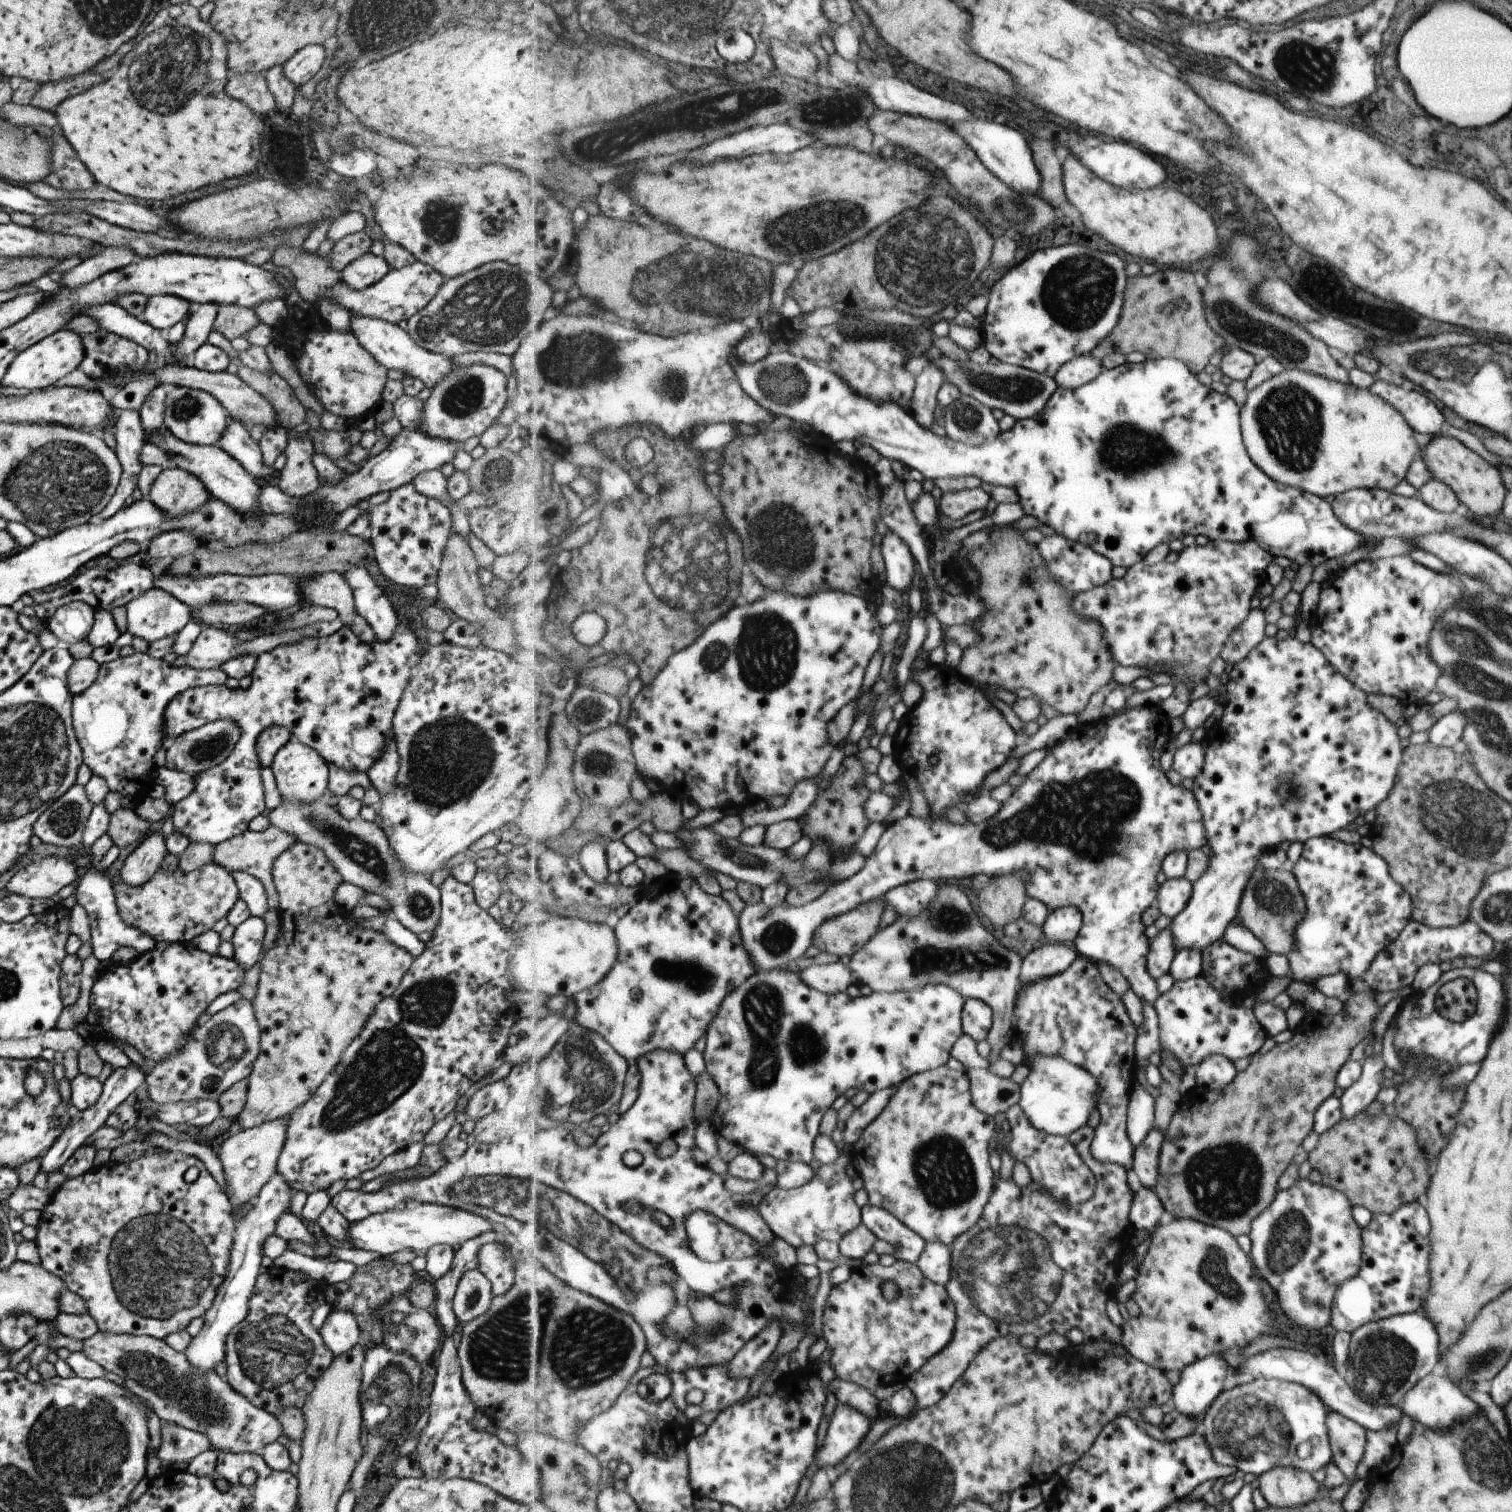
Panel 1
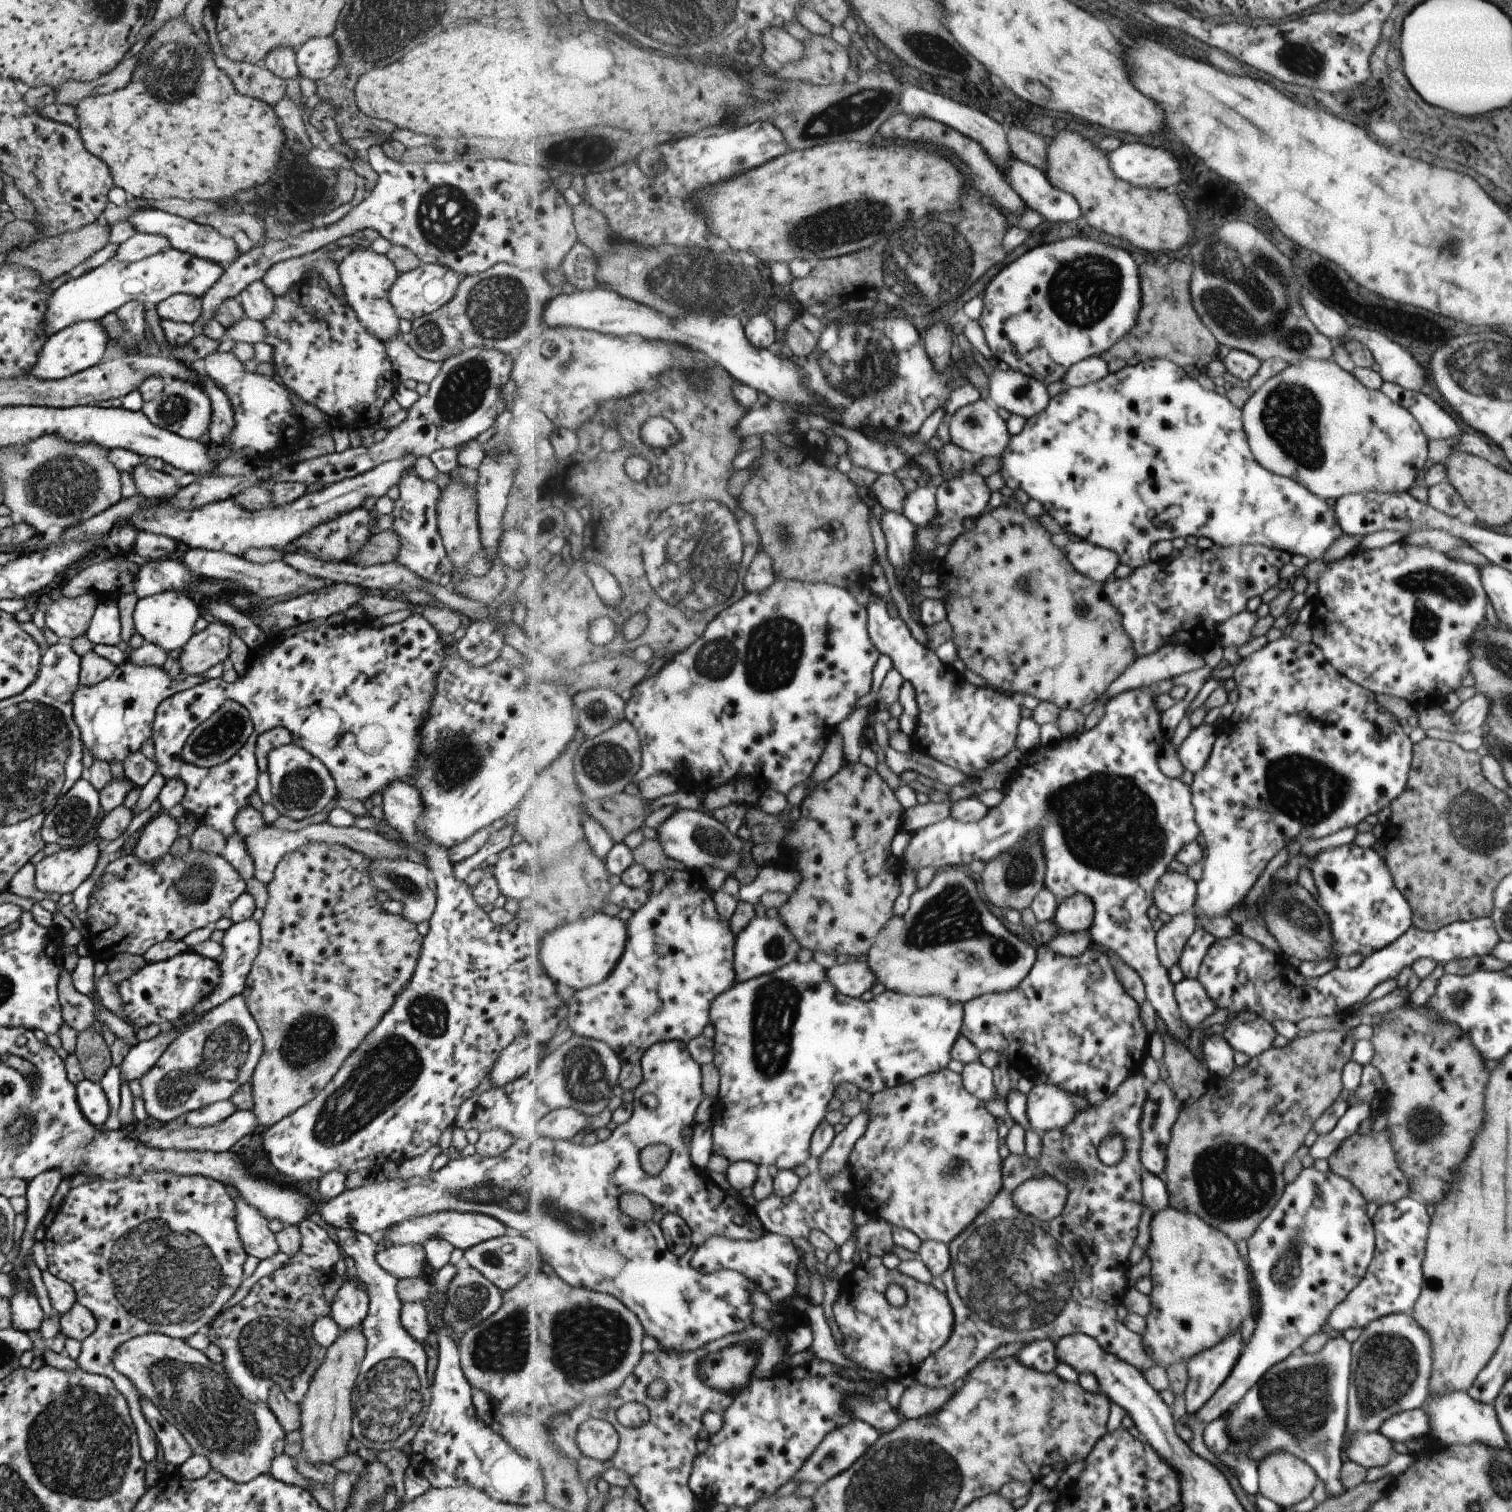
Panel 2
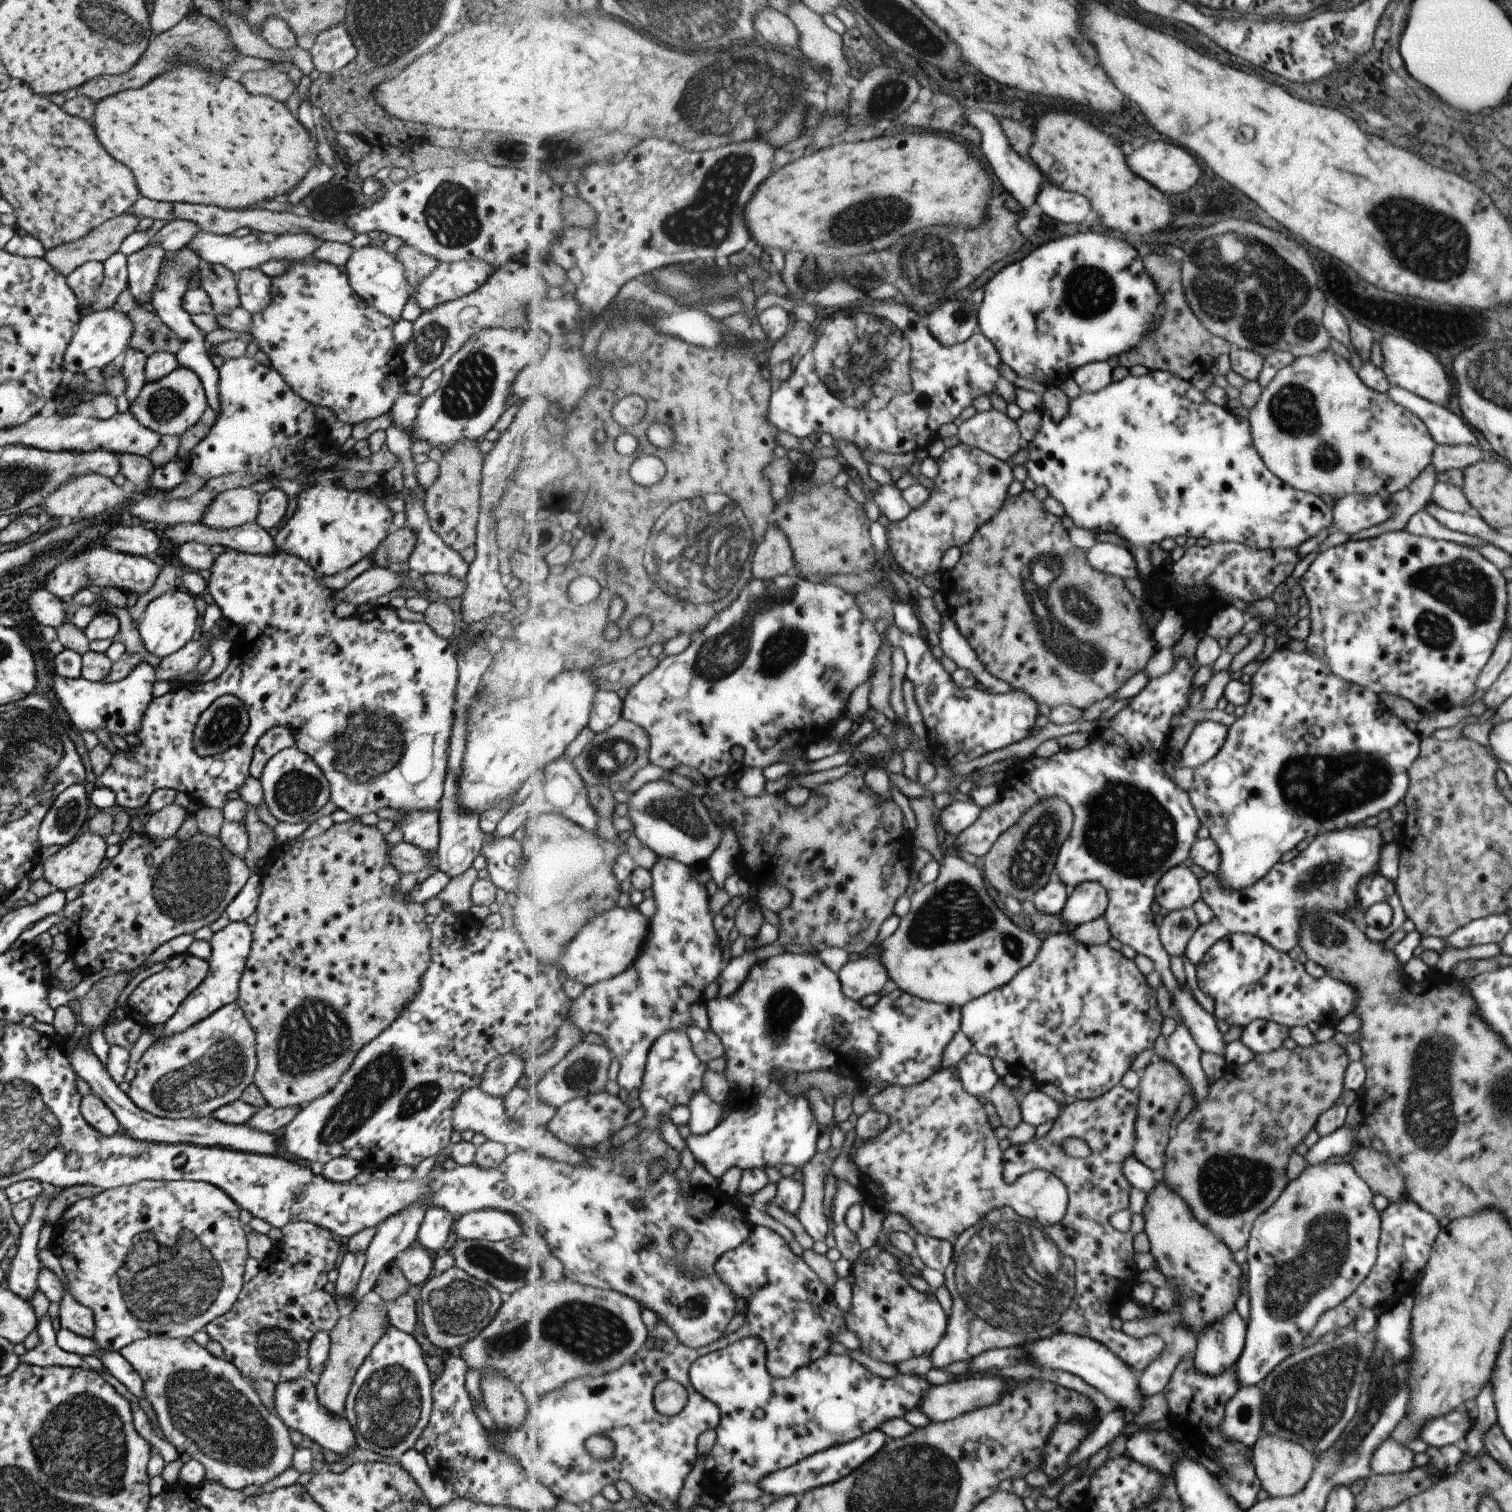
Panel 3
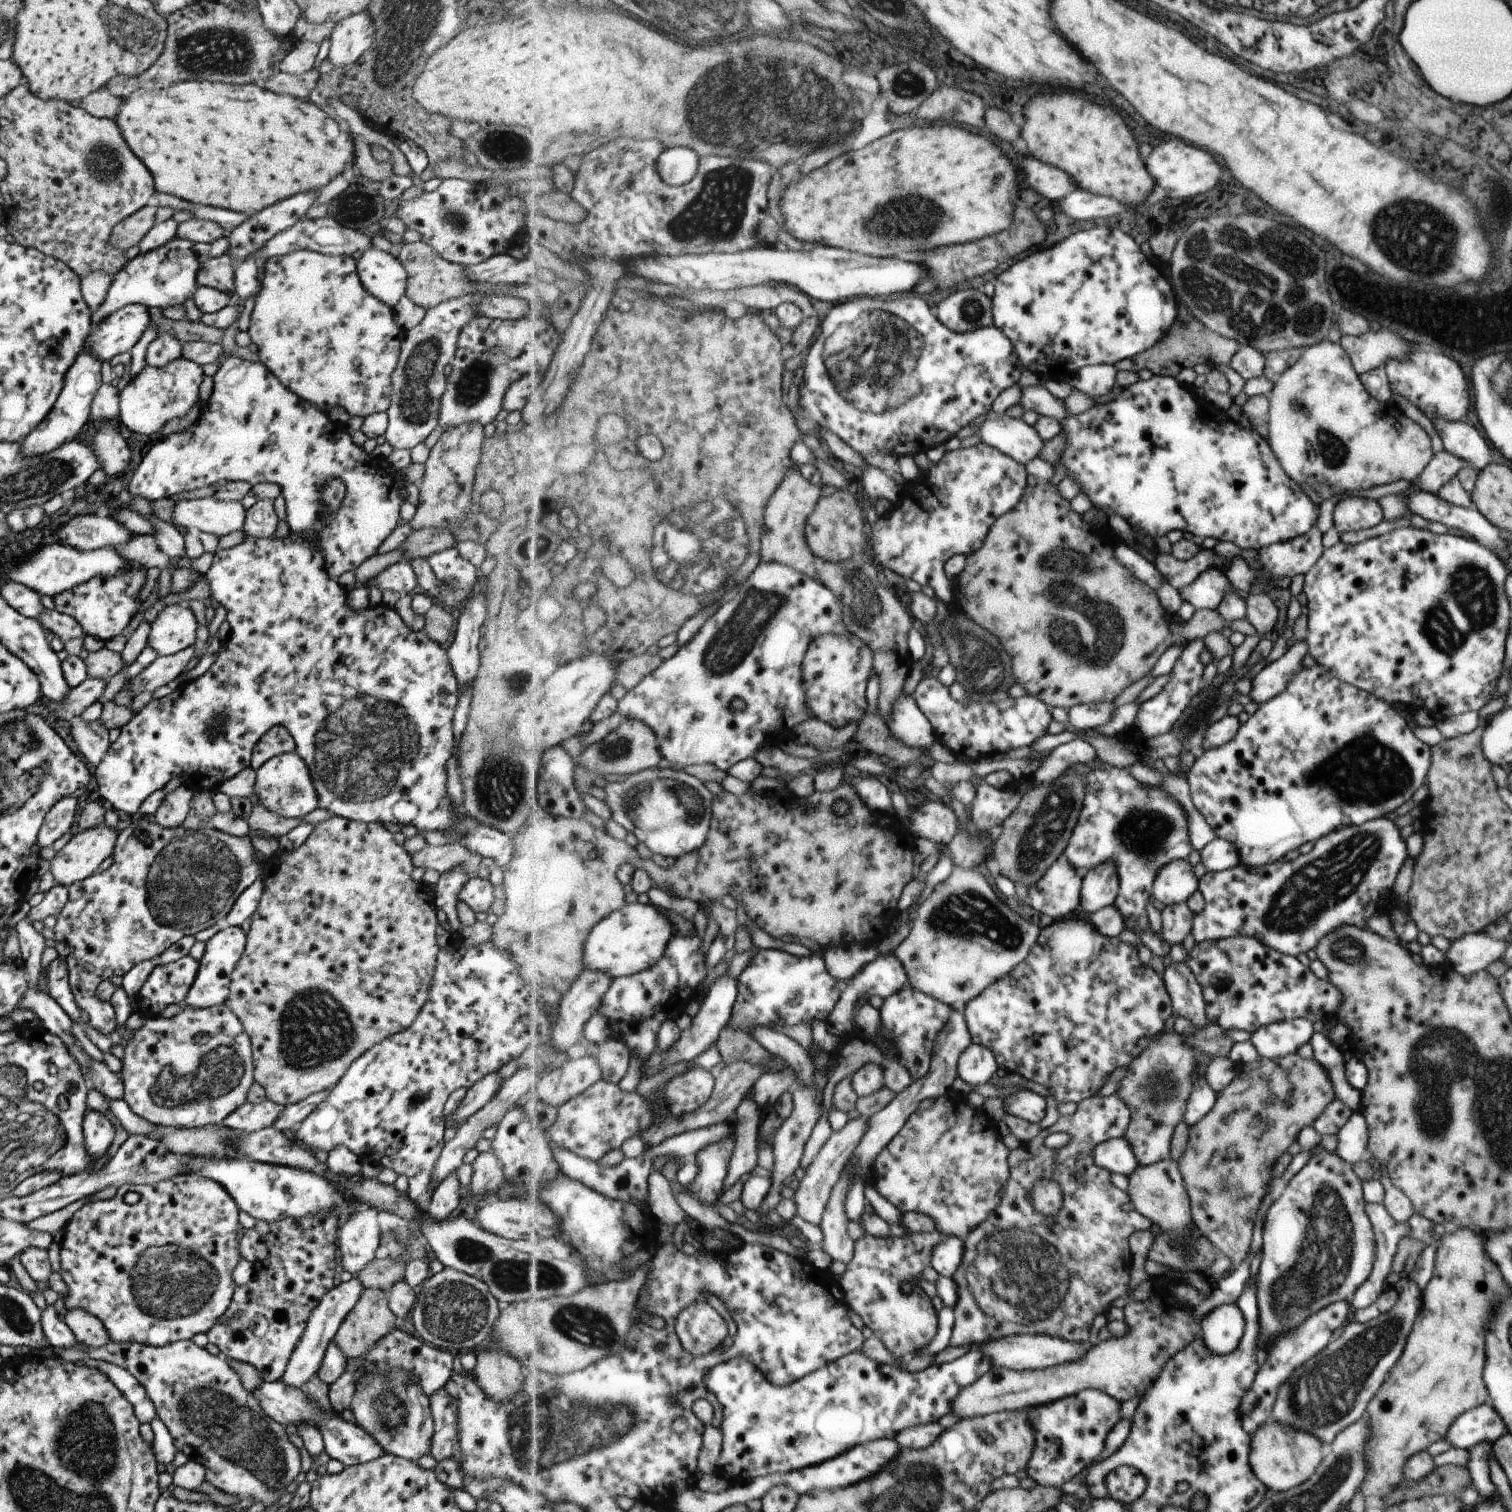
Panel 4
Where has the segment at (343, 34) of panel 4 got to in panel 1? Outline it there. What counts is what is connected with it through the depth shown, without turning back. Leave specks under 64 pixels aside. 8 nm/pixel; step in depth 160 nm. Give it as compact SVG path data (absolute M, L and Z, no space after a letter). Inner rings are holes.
M308 45L295 52L282 66L283 75L295 87L301 87L316 74L324 60L324 46Z

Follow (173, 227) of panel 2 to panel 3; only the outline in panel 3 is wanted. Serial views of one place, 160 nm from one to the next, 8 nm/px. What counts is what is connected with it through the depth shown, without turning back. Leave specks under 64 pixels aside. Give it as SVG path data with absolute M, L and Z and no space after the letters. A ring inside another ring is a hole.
M200 229L183 248L191 248L201 258L201 263L221 264L231 274L237 276L244 269L258 269L267 260L304 260L322 243L322 240L307 234L307 232L281 234L281 236L276 233L259 232L258 234L247 234L247 236L235 238L235 236L230 235L211 234L211 232L205 232L205 230Z

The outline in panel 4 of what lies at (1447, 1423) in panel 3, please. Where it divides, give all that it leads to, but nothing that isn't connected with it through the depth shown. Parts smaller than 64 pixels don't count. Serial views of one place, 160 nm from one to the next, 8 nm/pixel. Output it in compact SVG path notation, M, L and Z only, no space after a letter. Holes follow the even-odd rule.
M1487 1402L1457 1416L1457 1419L1449 1424L1444 1439L1451 1447L1465 1450L1475 1446L1477 1442L1492 1444L1503 1434L1506 1434L1505 1426Z

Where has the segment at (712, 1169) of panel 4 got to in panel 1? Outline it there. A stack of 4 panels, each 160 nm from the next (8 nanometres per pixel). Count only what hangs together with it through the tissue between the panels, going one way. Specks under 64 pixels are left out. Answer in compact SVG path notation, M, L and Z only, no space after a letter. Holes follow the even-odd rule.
M794 966L769 972L757 972L744 984L733 990L732 995L725 998L719 1014L715 1016L715 1020L709 1026L706 1036L706 1049L703 1054L706 1070L713 1076L713 1080L717 1082L721 1092L718 1110L712 1120L716 1136L722 1135L729 1138L729 1142L743 1146L747 1153L754 1156L773 1155L781 1160L809 1163L815 1158L816 1139L820 1136L821 1124L825 1114L831 1109L833 1102L839 1096L844 1095L847 1090L859 1088L874 1094L879 1090L901 1085L918 1073L946 1066L948 1058L952 1057L952 1049L956 1047L956 1043L961 1039L961 1036L965 1034L963 1015L966 999L948 985L939 984L929 984L911 991L873 991L869 996L859 998L851 998L843 992L829 995L807 986L799 978L799 974L801 972Z

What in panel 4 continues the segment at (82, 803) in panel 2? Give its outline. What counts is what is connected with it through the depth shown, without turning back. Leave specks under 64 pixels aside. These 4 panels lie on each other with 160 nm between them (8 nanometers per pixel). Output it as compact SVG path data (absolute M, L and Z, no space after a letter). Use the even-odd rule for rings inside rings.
M65 796L57 800L43 816L43 823L37 832L39 847L52 846L53 842L67 832L73 832L77 798Z

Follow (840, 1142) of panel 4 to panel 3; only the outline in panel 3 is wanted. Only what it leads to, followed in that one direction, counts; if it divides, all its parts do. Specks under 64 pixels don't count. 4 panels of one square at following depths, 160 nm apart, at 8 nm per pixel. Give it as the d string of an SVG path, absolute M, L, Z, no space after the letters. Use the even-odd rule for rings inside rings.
M831 1146L825 1153L819 1152L802 1168L789 1164L778 1168L781 1178L790 1177L793 1172L797 1172L797 1169L800 1169L804 1176L804 1202L797 1218L814 1241L825 1241L829 1234L827 1218L823 1212L823 1202L825 1202L827 1176L831 1174L831 1168L835 1160L839 1158L839 1154L841 1152Z

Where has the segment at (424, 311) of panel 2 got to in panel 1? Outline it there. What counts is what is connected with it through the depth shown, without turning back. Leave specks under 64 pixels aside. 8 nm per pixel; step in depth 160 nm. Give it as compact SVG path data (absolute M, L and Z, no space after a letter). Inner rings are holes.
M416 261L401 269L391 269L379 282L363 290L351 290L345 282L338 281L323 296L319 296L319 301L329 298L335 304L343 306L349 312L349 316L369 316L397 325L402 320L407 321L417 310L421 310L433 298L435 290L444 280L445 278L435 270Z

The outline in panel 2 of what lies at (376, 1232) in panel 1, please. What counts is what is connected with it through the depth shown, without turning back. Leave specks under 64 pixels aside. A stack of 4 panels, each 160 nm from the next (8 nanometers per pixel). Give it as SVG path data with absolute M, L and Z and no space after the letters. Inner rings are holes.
M446 1211L429 1214L428 1216L419 1216L419 1218L411 1218L411 1220L403 1220L399 1224L395 1224L395 1226L377 1232L372 1239L377 1247L388 1249L395 1246L409 1246L409 1244L423 1246L429 1238L443 1238L453 1246L453 1249L465 1251L489 1239L503 1237L509 1232L499 1220L495 1220L491 1216L481 1213Z

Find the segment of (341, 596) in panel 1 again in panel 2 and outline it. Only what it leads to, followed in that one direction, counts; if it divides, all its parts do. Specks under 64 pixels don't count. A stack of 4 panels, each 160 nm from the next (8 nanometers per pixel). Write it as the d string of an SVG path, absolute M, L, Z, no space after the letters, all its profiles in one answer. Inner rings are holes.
M184 549L183 564L186 568L189 568L193 574L197 576L203 576L210 580L217 580L221 582L231 582L235 585L241 585L247 592L255 594L261 601L266 601L269 598L277 596L285 596L287 594L307 594L307 592L315 592L315 590L323 590L325 586L331 586L331 583L323 578L315 578L315 576L309 576L305 572L299 572L299 570L293 570L291 566L287 566L285 562L281 560L275 560L274 562L267 562L266 564L252 564L247 562L242 557L225 554L225 552L216 552L211 550L199 549Z

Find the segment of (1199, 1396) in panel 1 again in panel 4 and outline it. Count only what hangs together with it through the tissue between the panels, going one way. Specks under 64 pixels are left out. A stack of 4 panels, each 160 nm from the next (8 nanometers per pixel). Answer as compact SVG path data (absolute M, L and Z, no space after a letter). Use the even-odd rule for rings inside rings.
M1235 1303L1206 1308L1201 1318L1202 1343L1214 1353L1227 1354L1239 1344L1243 1334L1244 1318Z

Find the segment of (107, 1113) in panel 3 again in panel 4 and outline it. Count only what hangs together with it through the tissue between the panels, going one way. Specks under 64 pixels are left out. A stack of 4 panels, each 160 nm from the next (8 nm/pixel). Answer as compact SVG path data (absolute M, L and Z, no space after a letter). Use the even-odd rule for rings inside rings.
M86 1110L82 1119L83 1146L97 1163L115 1140L115 1126L105 1114Z

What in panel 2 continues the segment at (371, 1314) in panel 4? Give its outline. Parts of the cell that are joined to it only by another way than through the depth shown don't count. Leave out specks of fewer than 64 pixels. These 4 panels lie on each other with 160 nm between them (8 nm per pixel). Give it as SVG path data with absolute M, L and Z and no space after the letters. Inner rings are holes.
M359 1325L349 1330L343 1330L337 1336L337 1340L326 1349L325 1358L321 1366L315 1370L311 1383L308 1385L305 1395L300 1402L300 1428L302 1452L301 1455L311 1465L332 1464L336 1459L347 1454L347 1442L351 1439L351 1427L353 1420L352 1392L355 1389L359 1366L365 1353L365 1338L359 1332Z

